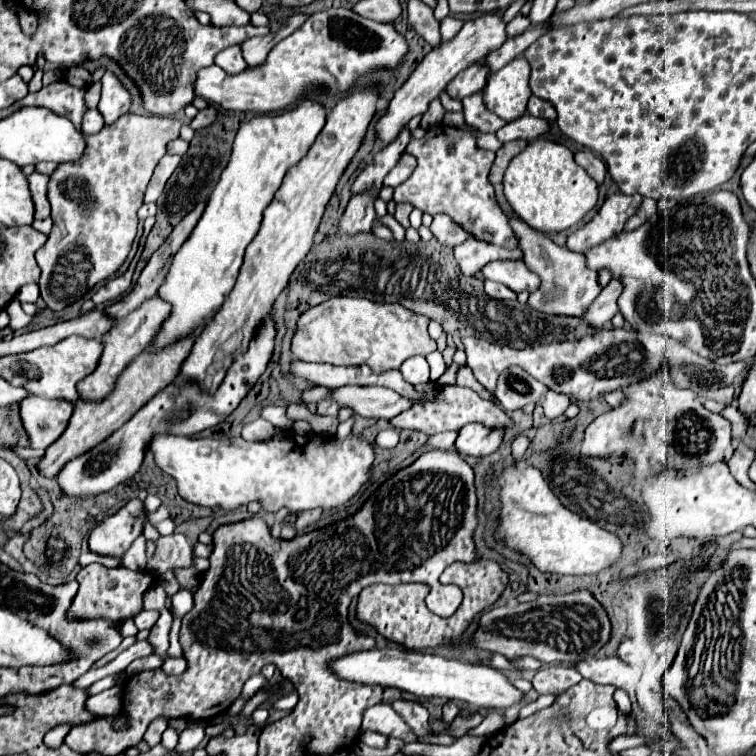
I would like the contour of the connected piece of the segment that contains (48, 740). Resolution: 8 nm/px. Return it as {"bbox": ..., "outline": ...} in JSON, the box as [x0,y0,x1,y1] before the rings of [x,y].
{"bbox":[43,724,71,748],"outline":[[[67,724],[58,725],[51,733],[45,735],[43,742],[48,747],[57,748],[64,742],[65,735],[67,735],[71,728],[71,725]]]}

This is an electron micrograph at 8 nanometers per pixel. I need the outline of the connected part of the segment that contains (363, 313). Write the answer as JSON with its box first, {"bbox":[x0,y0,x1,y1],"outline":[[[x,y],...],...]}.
{"bbox":[291,297,437,371],"outline":[[[333,297],[309,309],[299,317],[297,333],[293,337],[291,349],[293,357],[311,363],[329,365],[363,365],[367,363],[373,371],[389,371],[401,367],[401,363],[413,355],[429,355],[437,349],[435,341],[427,333],[429,319],[407,311],[405,307],[391,303],[373,303],[357,297]]]}

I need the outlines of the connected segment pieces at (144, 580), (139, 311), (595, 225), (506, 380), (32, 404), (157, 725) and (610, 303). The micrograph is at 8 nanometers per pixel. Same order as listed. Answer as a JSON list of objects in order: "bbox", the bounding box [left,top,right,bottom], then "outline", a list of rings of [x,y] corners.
[{"bbox":[69,565,155,621],"outline":[[[87,565],[77,575],[79,591],[69,609],[69,619],[95,619],[103,617],[111,621],[125,621],[143,609],[143,593],[151,587],[155,577],[147,571],[129,571],[125,567],[107,569],[103,565]]]},{"bbox":[79,295,171,401],"outline":[[[153,295],[151,299],[143,301],[133,313],[129,313],[125,319],[121,319],[105,337],[103,337],[103,355],[99,359],[97,369],[79,383],[79,393],[81,399],[89,399],[89,401],[99,401],[103,397],[107,397],[111,393],[111,387],[115,385],[117,375],[153,341],[155,333],[159,333],[163,321],[171,315],[171,305],[167,301],[163,301],[159,295]]]},{"bbox":[567,193,643,253],"outline":[[[613,193],[607,195],[603,207],[595,213],[595,217],[581,229],[569,235],[567,247],[575,253],[583,253],[605,239],[613,237],[615,233],[623,231],[625,221],[639,209],[643,197],[641,195],[623,195],[623,193]]]},{"bbox":[495,367,547,411],"outline":[[[511,367],[499,375],[495,397],[505,411],[523,409],[529,403],[539,403],[547,393],[547,387],[533,379],[525,369]]]},{"bbox":[21,397,73,449],"outline":[[[27,397],[21,401],[21,419],[23,419],[23,425],[29,433],[29,439],[31,439],[31,447],[33,449],[47,449],[53,441],[59,439],[59,435],[67,429],[67,423],[69,423],[69,417],[73,413],[73,403],[65,401],[65,399],[43,399],[43,397]]]},{"bbox":[143,719,167,747],"outline":[[[155,719],[155,721],[147,727],[147,731],[145,731],[145,735],[143,735],[143,741],[145,741],[149,747],[155,747],[155,745],[161,741],[161,735],[163,735],[165,729],[167,729],[167,719]]]},{"bbox":[583,281,623,329],"outline":[[[611,281],[601,293],[599,297],[591,303],[591,307],[587,309],[587,315],[583,315],[583,319],[587,321],[587,325],[591,325],[593,329],[603,327],[605,323],[611,321],[611,317],[619,311],[617,309],[617,297],[621,293],[623,285],[619,281]]]}]

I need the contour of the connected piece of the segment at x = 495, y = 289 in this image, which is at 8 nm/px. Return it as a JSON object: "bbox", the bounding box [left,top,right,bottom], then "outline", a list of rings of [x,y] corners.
{"bbox":[485,281,517,299],"outline":[[[485,281],[485,291],[489,297],[495,297],[495,299],[517,299],[515,291],[511,291],[509,287],[495,283],[495,281]]]}

